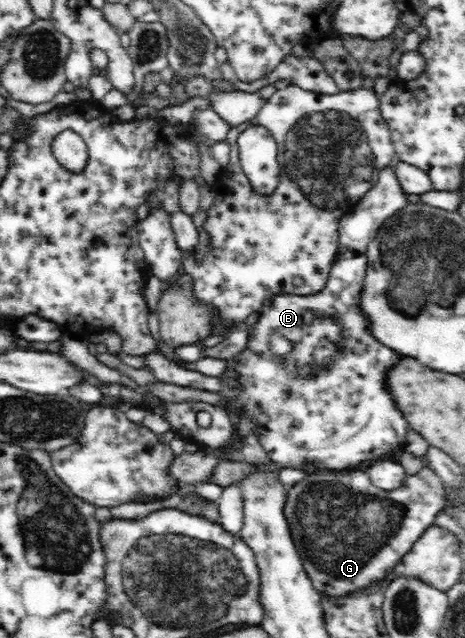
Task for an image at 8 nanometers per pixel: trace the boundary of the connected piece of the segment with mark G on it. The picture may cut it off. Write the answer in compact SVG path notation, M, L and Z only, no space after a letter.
M427 465L416 475L408 475L404 480L403 486L393 491L384 491L374 487L370 483L367 473L361 471L361 469L357 469L357 471L323 471L323 473L309 475L309 477L307 477L305 481L301 481L301 483L295 483L295 485L289 489L289 497L287 497L286 504L284 505L285 516L287 516L287 525L289 525L291 529L292 540L299 552L307 575L309 575L312 583L314 583L314 589L321 595L325 594L331 597L340 597L355 593L358 590L365 590L371 585L375 585L375 581L383 580L383 577L386 577L387 573L390 573L391 569L394 569L397 561L399 561L405 553L411 551L411 547L413 547L415 541L417 541L429 527L434 526L436 516L440 512L445 513L444 507L447 501L445 493L447 492L445 492L443 481L437 476L437 473L427 467Z

